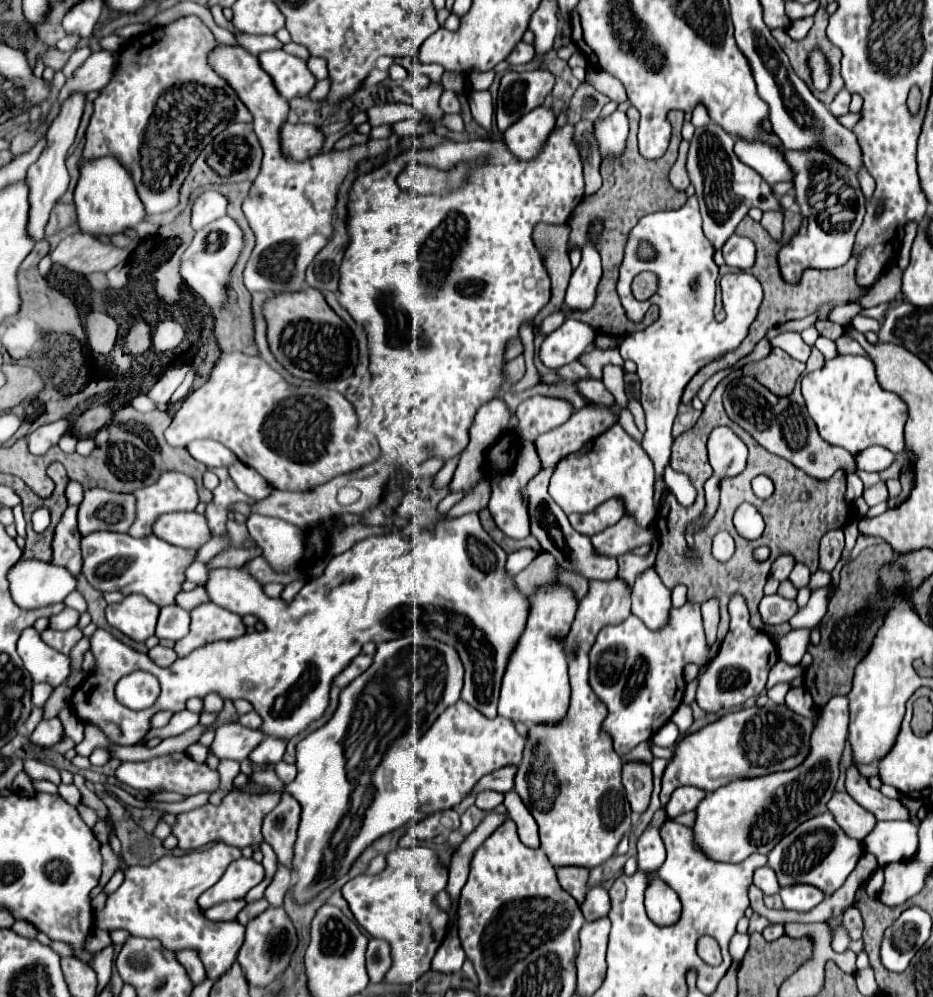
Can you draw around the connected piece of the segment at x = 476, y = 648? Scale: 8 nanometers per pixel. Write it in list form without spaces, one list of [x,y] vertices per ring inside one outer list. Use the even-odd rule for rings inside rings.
[[[466,513],[452,521],[440,521],[438,525],[428,526],[416,533],[414,525],[411,525],[411,535],[404,529],[398,529],[390,535],[362,539],[342,555],[334,555],[326,565],[326,571],[312,583],[306,583],[290,605],[286,605],[282,599],[268,597],[246,567],[210,569],[206,591],[210,601],[228,611],[238,615],[258,615],[266,625],[266,631],[246,633],[228,641],[214,641],[194,649],[182,659],[176,659],[170,667],[158,667],[148,655],[126,647],[108,631],[98,629],[90,639],[90,649],[96,657],[96,671],[88,675],[72,697],[72,707],[84,723],[96,723],[118,745],[134,745],[148,733],[150,717],[154,713],[162,709],[172,709],[174,713],[182,711],[190,697],[206,697],[208,693],[216,691],[224,699],[248,699],[254,705],[254,711],[262,717],[260,731],[264,735],[288,741],[324,715],[330,701],[330,683],[342,669],[346,669],[346,665],[350,665],[350,661],[360,653],[360,647],[368,641],[378,645],[404,637],[404,625],[408,625],[414,633],[424,631],[424,635],[430,639],[454,645],[466,669],[462,701],[476,707],[482,715],[494,719],[504,669],[514,645],[518,645],[518,637],[522,637],[526,617],[530,615],[528,597],[518,591],[514,577],[506,571],[506,551],[498,547],[482,529],[478,513]],[[136,669],[152,673],[162,687],[158,701],[150,709],[142,711],[124,709],[124,705],[120,705],[114,697],[116,681]]]

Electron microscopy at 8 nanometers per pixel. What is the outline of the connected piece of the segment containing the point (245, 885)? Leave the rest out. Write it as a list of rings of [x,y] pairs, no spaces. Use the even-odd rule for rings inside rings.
[[[240,857],[232,861],[224,871],[224,875],[198,897],[198,905],[202,911],[206,911],[218,903],[242,899],[262,879],[264,879],[264,867],[254,859]]]

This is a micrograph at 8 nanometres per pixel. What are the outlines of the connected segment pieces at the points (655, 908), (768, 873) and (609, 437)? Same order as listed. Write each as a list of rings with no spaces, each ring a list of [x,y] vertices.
[[[652,879],[648,891],[646,891],[646,913],[648,917],[658,925],[672,925],[678,921],[682,913],[682,903],[678,901],[678,893],[670,889],[660,879]]]
[[[766,865],[766,867],[760,867],[760,869],[754,873],[754,885],[760,887],[764,895],[776,895],[776,893],[780,891],[776,873],[774,873],[768,865]]]
[[[612,425],[604,435],[586,443],[582,451],[560,459],[550,479],[548,493],[566,515],[590,513],[610,497],[622,497],[626,503],[626,513],[634,515],[640,525],[650,525],[656,515],[654,463],[620,425]]]

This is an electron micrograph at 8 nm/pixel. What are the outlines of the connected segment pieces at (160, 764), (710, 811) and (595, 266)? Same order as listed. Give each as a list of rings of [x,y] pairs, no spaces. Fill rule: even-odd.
[[[170,753],[150,761],[122,761],[116,769],[116,779],[138,791],[174,791],[184,797],[201,792],[213,793],[220,783],[220,775],[216,771],[212,771],[208,765],[194,763],[186,753]]]
[[[832,697],[812,729],[810,753],[806,761],[790,771],[778,771],[752,779],[738,779],[698,805],[694,837],[698,845],[716,861],[738,863],[752,853],[770,853],[774,845],[792,833],[800,823],[828,811],[828,801],[840,775],[840,757],[848,735],[848,699]]]
[[[594,219],[588,229],[588,241],[582,249],[582,261],[574,269],[568,291],[566,291],[566,301],[564,305],[568,309],[588,309],[594,303],[596,297],[596,285],[602,275],[602,261],[600,253],[596,249],[596,239],[600,237],[604,229],[602,219]]]

